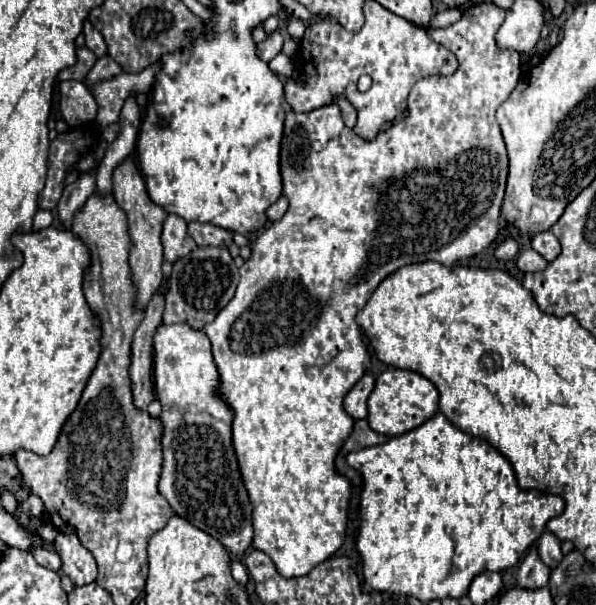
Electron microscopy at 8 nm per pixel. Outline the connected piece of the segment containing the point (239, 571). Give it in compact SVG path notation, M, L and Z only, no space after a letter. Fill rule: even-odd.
M232 560L230 562L230 570L232 570L232 576L234 576L234 580L238 584L246 584L248 582L248 570L240 560Z

